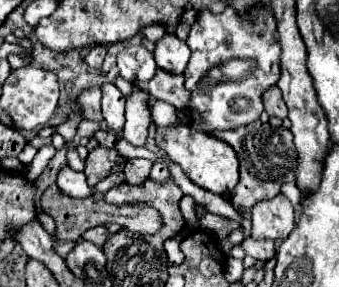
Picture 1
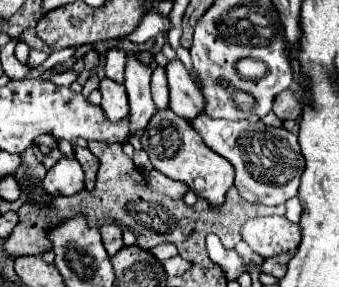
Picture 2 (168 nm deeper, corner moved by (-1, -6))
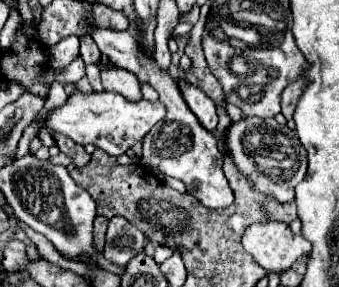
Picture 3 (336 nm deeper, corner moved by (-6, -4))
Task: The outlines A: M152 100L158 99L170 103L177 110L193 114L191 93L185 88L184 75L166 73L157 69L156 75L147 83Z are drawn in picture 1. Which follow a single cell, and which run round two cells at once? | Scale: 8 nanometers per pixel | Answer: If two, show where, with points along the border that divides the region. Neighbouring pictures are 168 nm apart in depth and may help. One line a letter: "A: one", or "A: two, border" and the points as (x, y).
A: one

